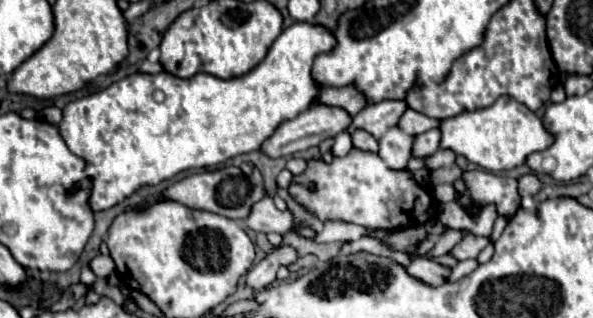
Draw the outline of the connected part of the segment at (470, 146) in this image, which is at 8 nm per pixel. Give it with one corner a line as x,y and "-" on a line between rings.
501,96
493,106
465,112
441,122
441,148
451,148
457,154
463,154
469,162
479,164
485,170
499,172
511,170
525,164
527,156
533,152
547,150
555,136
543,126
543,120
535,116
525,104
513,100
511,96

